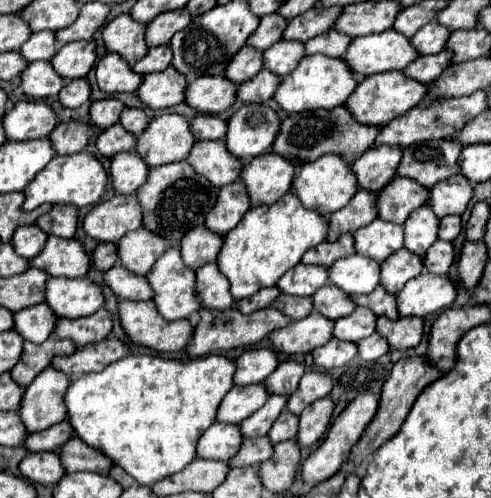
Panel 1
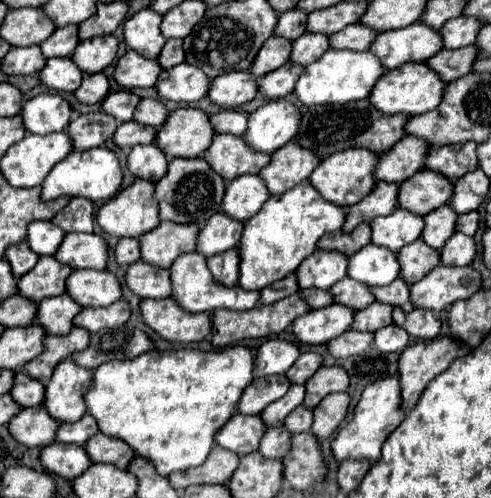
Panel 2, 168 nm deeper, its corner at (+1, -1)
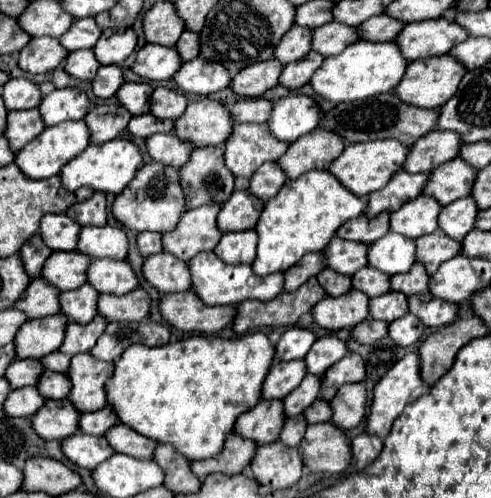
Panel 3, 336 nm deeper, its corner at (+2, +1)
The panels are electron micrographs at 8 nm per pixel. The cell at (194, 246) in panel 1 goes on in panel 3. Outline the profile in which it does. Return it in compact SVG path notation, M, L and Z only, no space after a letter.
M235 190L231 198L223 204L217 224L221 232L239 232L239 230L251 230L257 224L257 218L261 216L261 210L265 208L265 202L257 202L249 190Z

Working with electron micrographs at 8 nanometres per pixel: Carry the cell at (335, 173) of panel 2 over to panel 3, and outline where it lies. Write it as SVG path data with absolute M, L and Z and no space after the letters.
M373 140L363 144L349 144L343 154L331 164L329 172L339 178L339 182L357 196L367 196L375 190L387 186L391 176L403 168L405 158L409 154L409 146L395 140Z

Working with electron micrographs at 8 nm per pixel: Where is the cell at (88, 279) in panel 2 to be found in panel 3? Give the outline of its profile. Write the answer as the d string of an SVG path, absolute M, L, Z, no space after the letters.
M93 260L87 278L101 294L127 294L139 288L139 278L127 260Z

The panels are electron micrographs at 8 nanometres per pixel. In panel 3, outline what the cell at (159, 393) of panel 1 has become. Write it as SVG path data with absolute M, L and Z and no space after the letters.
M249 332L241 338L219 338L219 336L191 336L185 340L169 342L165 346L143 346L133 344L115 362L115 374L107 382L107 402L117 412L119 420L149 436L157 442L169 442L187 456L189 460L213 458L223 450L225 438L233 432L237 418L259 404L261 386L273 364L275 346L265 332Z

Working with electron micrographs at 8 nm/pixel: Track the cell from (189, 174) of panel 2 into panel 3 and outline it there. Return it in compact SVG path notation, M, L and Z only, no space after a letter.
M223 146L195 148L191 160L181 168L181 184L187 198L187 208L203 204L223 204L233 194L235 176L227 170Z

